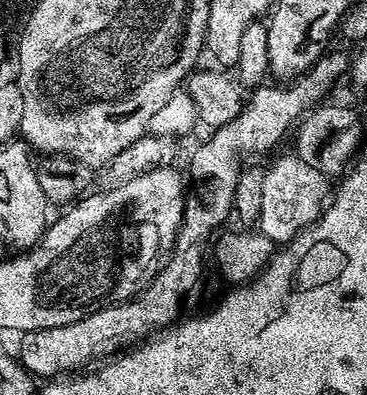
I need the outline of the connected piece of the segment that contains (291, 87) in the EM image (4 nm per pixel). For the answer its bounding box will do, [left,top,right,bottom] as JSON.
[16,51,351,379]

